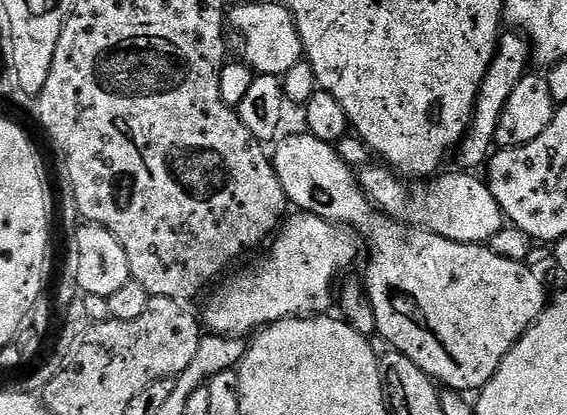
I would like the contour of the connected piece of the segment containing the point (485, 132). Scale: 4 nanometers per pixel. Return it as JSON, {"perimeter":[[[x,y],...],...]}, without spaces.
{"perimeter":[[[502,32],[493,62],[477,96],[477,105],[473,108],[473,119],[459,146],[461,161],[465,164],[462,166],[466,170],[477,171],[480,165],[482,168],[494,152],[499,115],[503,115],[503,107],[507,103],[507,99],[511,99],[511,91],[515,91],[515,83],[519,83],[519,79],[526,77],[527,70],[530,68],[528,65],[531,65],[530,42],[520,32]]]}

